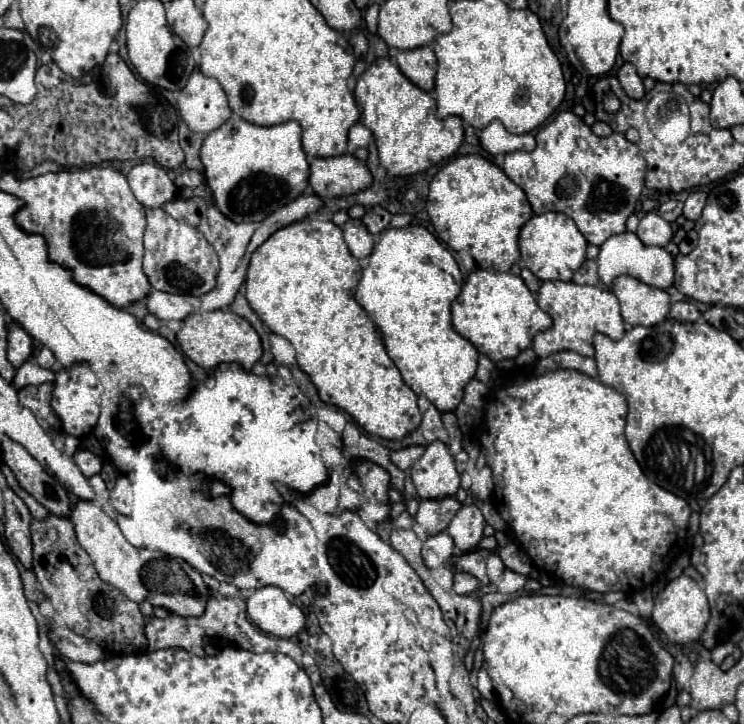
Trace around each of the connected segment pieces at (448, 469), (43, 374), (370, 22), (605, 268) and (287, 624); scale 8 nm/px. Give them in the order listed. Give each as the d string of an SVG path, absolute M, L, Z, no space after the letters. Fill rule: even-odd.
M431 442L425 448L425 454L411 466L409 478L421 500L451 498L461 488L453 456L443 442Z
M25 360L25 362L17 368L17 374L15 374L13 384L15 384L17 388L23 388L23 386L27 386L27 384L37 384L37 386L39 386L39 384L45 384L45 382L53 382L53 378L55 378L55 372L41 368L41 366L37 366L35 362L31 362L31 360Z
M373 4L370 5L365 11L365 25L367 30L371 34L376 34L377 32L379 10L380 6L377 4Z
M623 232L623 234L611 236L609 240L605 240L605 244L601 244L597 264L599 264L599 276L605 284L611 284L613 278L617 278L621 274L629 274L629 276L645 282L647 286L665 290L665 288L673 286L673 278L675 278L675 260L673 260L673 256L667 250L663 250L661 246L645 246L631 232Z
M261 586L247 598L251 622L265 633L291 638L305 626L303 612L277 586Z

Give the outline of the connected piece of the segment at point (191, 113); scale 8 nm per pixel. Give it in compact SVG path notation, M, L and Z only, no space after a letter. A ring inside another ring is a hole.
M195 70L187 86L179 92L179 114L193 132L211 132L219 128L229 116L231 108L221 84L215 78Z

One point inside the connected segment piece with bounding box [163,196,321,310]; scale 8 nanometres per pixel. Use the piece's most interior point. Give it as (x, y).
(235, 243)

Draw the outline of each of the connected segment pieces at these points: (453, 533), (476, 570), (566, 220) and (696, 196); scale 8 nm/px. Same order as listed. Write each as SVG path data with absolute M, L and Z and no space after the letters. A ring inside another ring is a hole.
M461 506L457 516L453 516L447 534L453 538L455 546L461 552L471 550L483 538L485 518L477 506Z
M467 552L467 554L463 554L459 558L451 558L451 560L455 562L457 570L475 576L481 584L491 584L489 576L487 576L487 562L479 552Z
M561 212L533 214L519 232L521 262L541 280L571 280L573 272L585 260L587 240L577 230L575 222Z
M693 192L689 198L687 198L687 202L685 202L685 208L683 208L683 216L687 218L687 220L697 220L697 218L701 218L701 212L703 212L703 208L705 208L705 202L707 202L707 194L705 192Z

